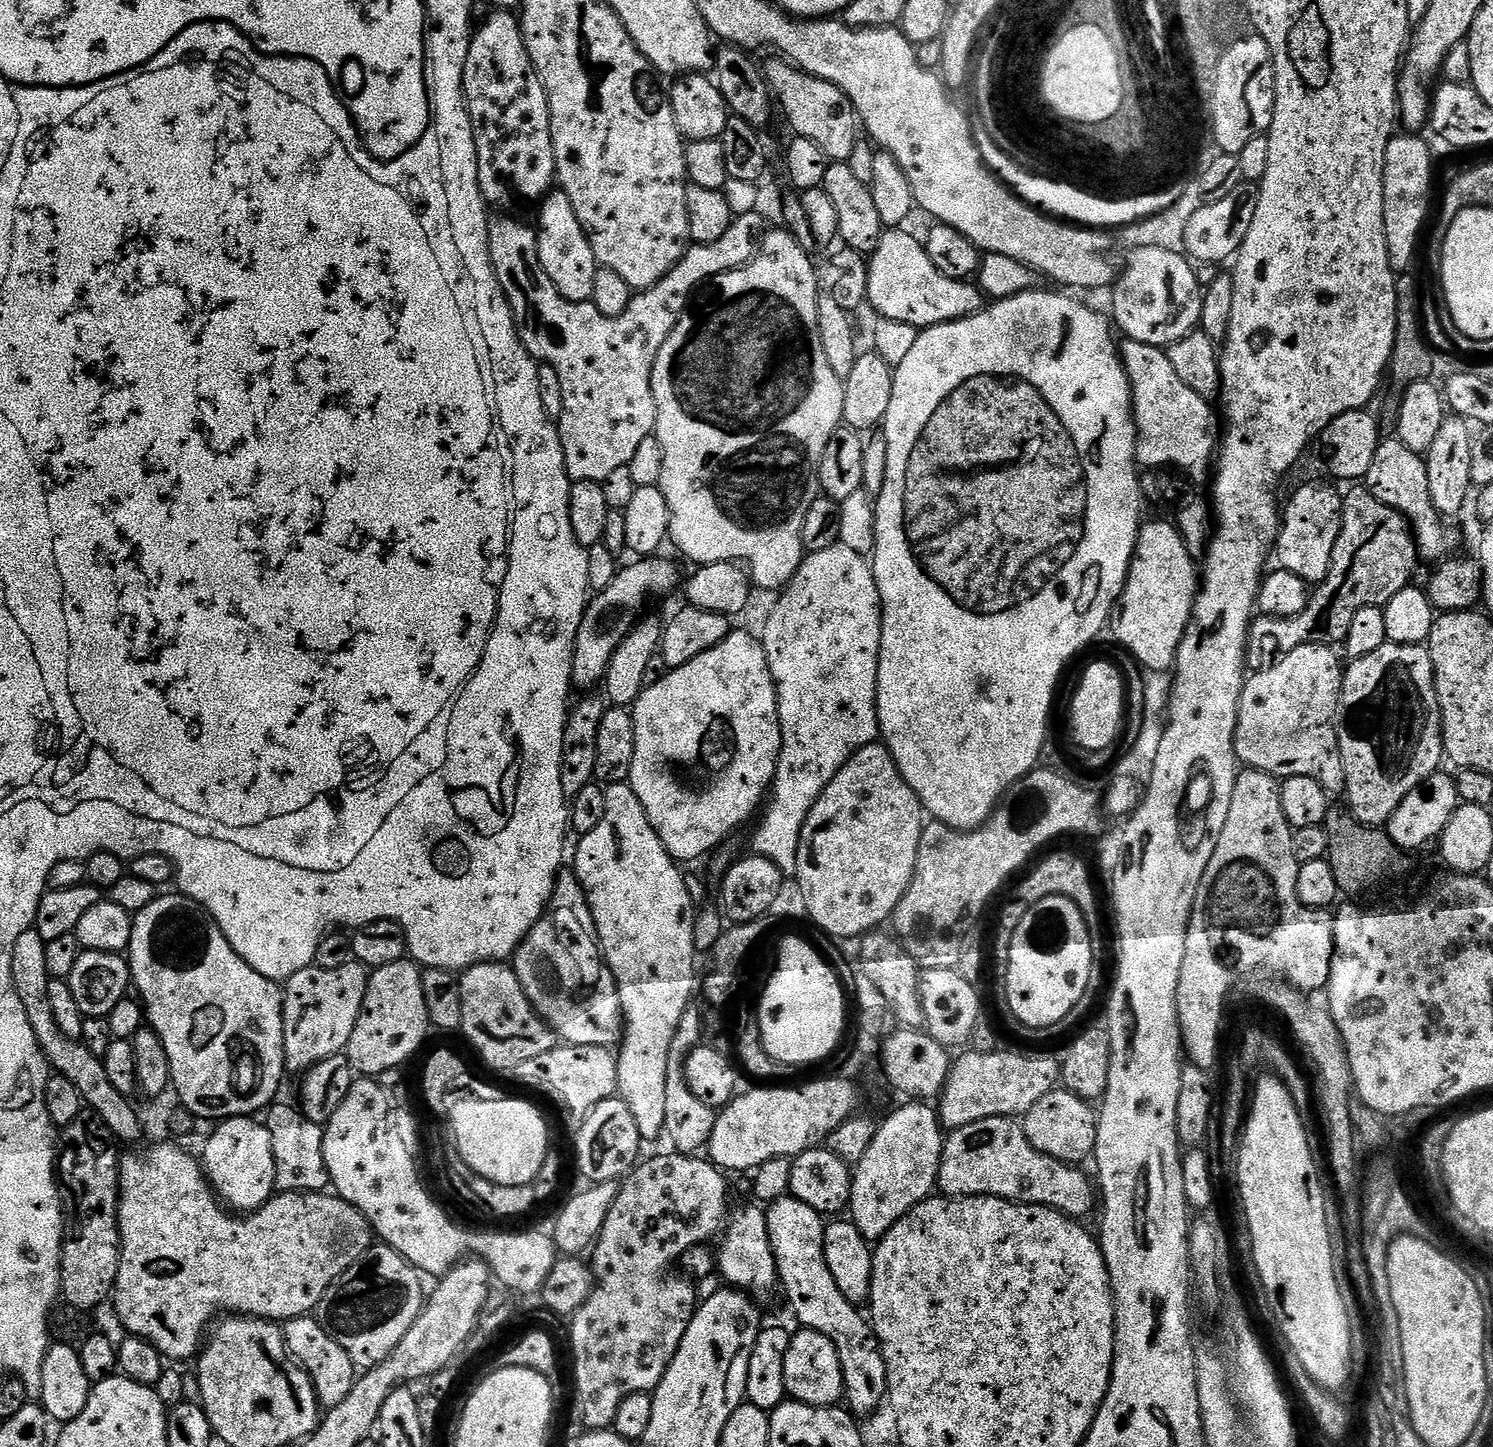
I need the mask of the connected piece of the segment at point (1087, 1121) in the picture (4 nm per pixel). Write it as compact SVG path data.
M1054 1090L1046 1094L1046 1098L1038 1098L1034 1106L1024 1113L1022 1127L1030 1146L1034 1150L1060 1160L1063 1164L1079 1165L1079 1160L1084 1160L1093 1155L1096 1147L1096 1121L1097 1113L1093 1105L1073 1095L1067 1090Z

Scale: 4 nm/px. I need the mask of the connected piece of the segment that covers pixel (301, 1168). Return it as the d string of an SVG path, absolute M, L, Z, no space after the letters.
M276 1102L267 1109L266 1127L270 1134L270 1146L274 1152L274 1170L276 1171L276 1187L280 1192L324 1192L330 1181L324 1158L324 1128L310 1122L297 1107Z

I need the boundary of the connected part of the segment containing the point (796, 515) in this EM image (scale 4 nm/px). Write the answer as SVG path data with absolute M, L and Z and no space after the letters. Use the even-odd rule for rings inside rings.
M777 226L776 229L765 231L763 240L760 241L760 247L756 250L756 257L743 268L736 268L732 272L723 272L718 274L713 280L708 281L693 295L688 302L688 308L678 318L678 322L674 326L674 330L670 330L670 338L666 338L666 342L662 342L662 350L658 350L658 358L654 362L654 370L652 371L652 393L654 394L654 402L656 403L656 430L655 437L658 443L662 446L662 474L658 487L662 490L662 494L666 498L666 506L670 506L670 526L668 527L668 535L671 543L676 543L676 548L684 556L689 556L693 560L693 565L703 566L706 564L722 564L725 562L735 562L743 566L753 585L756 584L760 588L776 588L775 590L783 589L794 578L794 574L798 570L798 566L805 558L804 547L801 544L802 522L806 518L806 510L810 510L810 506L818 498L818 481L816 479L816 471L820 465L822 458L822 450L826 450L826 446L830 442L830 438L836 432L837 428L841 427L844 418L844 381L838 379L834 374L834 370L830 370L830 362L826 362L826 354L822 354L822 342L818 334L818 312L816 310L816 302L818 299L818 272L813 266L812 258L804 252L798 242L793 238L783 227Z

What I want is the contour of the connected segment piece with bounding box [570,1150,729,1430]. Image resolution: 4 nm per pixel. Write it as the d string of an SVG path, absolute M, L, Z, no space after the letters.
M668 1150L665 1156L652 1156L648 1161L645 1159L643 1162L637 1163L636 1167L627 1176L623 1177L618 1190L618 1198L614 1198L614 1202L610 1206L610 1214L606 1214L606 1222L602 1226L600 1237L596 1239L596 1243L591 1249L591 1252L593 1252L592 1260L590 1259L590 1271L594 1281L592 1290L589 1292L583 1306L570 1317L570 1324L572 1324L572 1372L576 1375L576 1408L580 1411L580 1420L585 1424L583 1426L585 1429L611 1429L616 1422L618 1406L622 1406L622 1402L626 1398L630 1398L630 1394L642 1394L643 1392L651 1394L656 1391L656 1387L662 1382L662 1378L666 1374L666 1370L690 1326L692 1316L696 1312L698 1299L696 1300L696 1292L692 1289L694 1287L693 1281L683 1275L680 1275L681 1277L675 1276L672 1273L672 1264L674 1268L680 1255L693 1248L695 1244L711 1241L711 1236L719 1234L728 1214L729 1180L729 1177L715 1164L707 1159L704 1159L705 1161L699 1160L700 1158L696 1154L680 1155L675 1150Z

